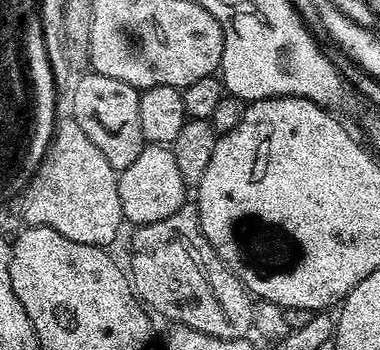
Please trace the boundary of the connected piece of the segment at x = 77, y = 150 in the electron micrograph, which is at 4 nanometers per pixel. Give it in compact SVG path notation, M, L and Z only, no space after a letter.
M67 115L55 122L48 149L23 188L20 203L25 226L50 227L50 231L58 231L58 235L66 235L74 243L111 246L122 226L118 170L106 163L106 155L90 143L86 131Z

